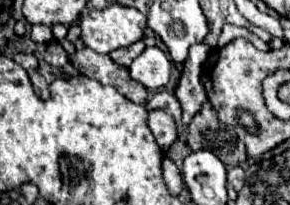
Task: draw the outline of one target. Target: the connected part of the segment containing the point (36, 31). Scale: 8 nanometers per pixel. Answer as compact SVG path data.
M32 25L30 37L32 37L32 41L36 41L36 43L48 43L48 41L52 39L52 31L50 31L50 27L46 27L46 25Z

